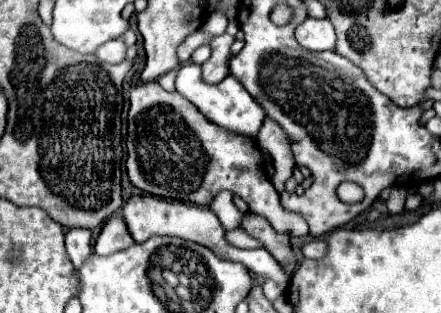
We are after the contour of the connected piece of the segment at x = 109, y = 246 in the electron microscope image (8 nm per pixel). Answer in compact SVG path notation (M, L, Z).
M114 214L104 226L102 226L102 232L98 234L96 238L96 244L94 244L94 252L100 254L100 256L108 256L112 252L118 252L118 250L124 250L132 244L132 236L122 220L120 214Z

